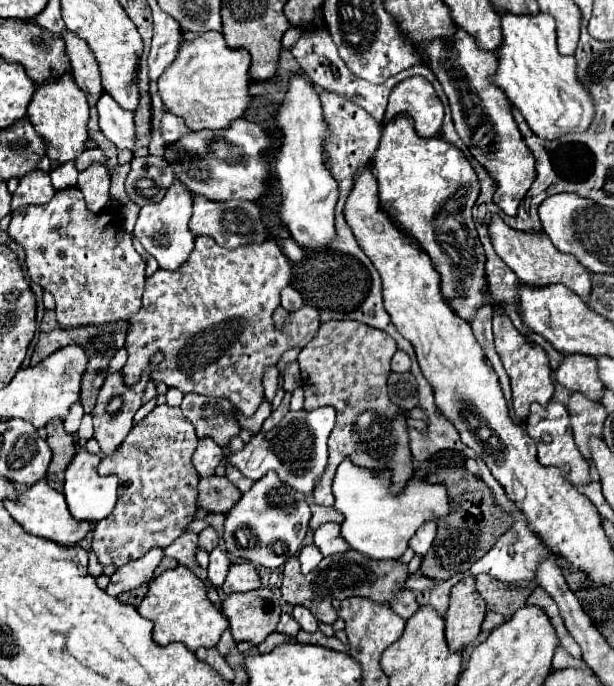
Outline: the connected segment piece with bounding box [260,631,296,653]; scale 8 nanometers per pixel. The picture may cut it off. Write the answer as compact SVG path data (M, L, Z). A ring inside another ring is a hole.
M272 633L272 635L268 635L262 643L260 643L260 653L266 653L266 651L272 651L274 647L278 647L280 643L284 643L284 641L296 641L294 637L286 637L286 635L282 635L282 633Z

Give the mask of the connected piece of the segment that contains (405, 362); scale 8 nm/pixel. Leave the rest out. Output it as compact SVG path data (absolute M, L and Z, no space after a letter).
M396 351L396 355L392 357L392 371L394 373L410 371L410 357L404 351Z

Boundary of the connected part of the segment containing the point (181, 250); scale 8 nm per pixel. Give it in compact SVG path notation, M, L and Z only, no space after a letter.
M176 179L168 187L160 203L146 205L140 209L140 215L134 227L134 237L140 239L144 249L158 261L160 269L178 269L192 251L194 235L188 227L188 221L192 217L192 203L194 203L194 195L190 193L190 189L186 189L186 185Z

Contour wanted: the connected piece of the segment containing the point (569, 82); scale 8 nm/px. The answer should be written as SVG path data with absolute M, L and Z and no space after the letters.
M504 13L502 33L504 33L504 41L502 41L502 47L498 49L500 67L494 75L494 83L508 95L510 103L520 109L526 123L534 131L534 135L538 135L540 139L552 141L564 135L566 129L574 131L578 127L578 133L584 133L594 121L594 99L576 75L576 59L564 57L558 53L554 19L546 13L538 13L538 15L506 15Z

